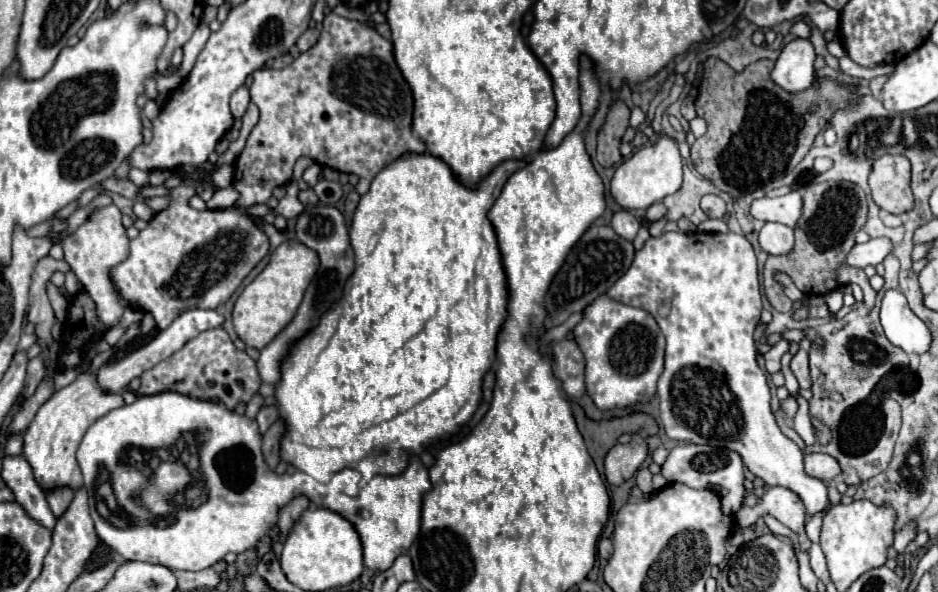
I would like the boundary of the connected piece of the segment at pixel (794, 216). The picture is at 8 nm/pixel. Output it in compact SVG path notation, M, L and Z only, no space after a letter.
M789 192L785 196L777 196L777 198L759 198L751 204L749 214L755 220L763 220L763 222L781 222L787 224L791 228L795 228L799 216L801 216L801 194L799 192Z

